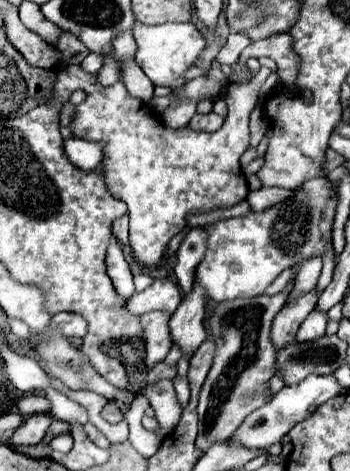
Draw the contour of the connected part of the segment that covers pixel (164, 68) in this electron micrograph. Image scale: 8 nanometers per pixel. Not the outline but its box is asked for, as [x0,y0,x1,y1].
[134,23,206,89]

